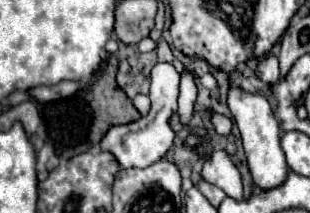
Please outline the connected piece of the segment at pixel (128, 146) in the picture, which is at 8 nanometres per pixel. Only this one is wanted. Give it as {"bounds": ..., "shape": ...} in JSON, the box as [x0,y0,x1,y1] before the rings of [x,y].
{"bounds":[101,62,179,168],"shape":[[[159,62],[151,70],[151,110],[147,116],[139,118],[137,122],[113,126],[105,138],[101,140],[101,150],[111,152],[121,168],[147,168],[161,160],[167,150],[173,146],[175,132],[169,126],[169,118],[177,112],[177,96],[179,96],[179,72],[169,62]]]}

